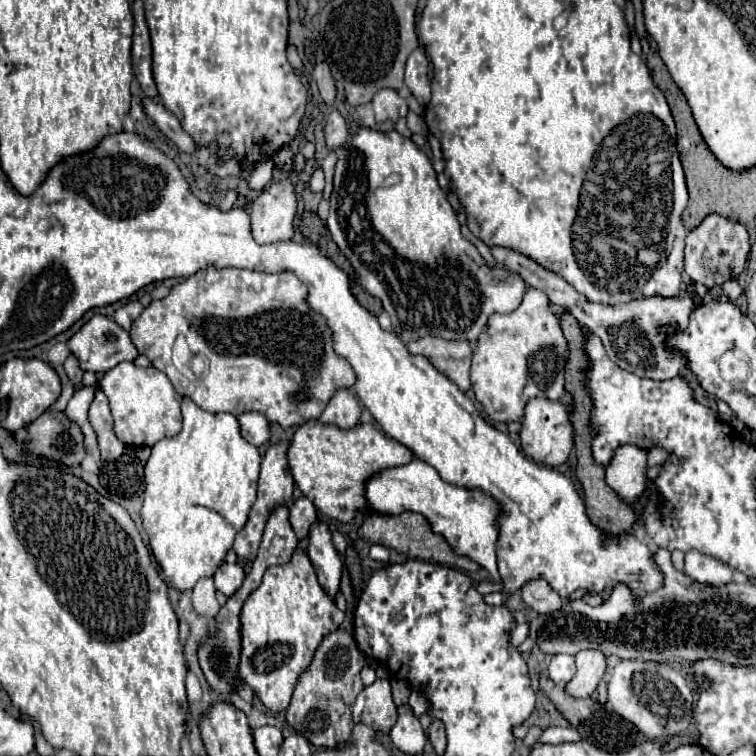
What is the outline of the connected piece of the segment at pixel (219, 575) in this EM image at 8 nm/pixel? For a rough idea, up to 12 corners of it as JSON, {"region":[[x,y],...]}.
{"region":[[222,563],[214,585],[226,597],[242,585],[240,563]]}

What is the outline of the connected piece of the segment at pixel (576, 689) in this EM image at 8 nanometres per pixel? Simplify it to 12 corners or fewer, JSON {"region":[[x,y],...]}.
{"region":[[598,649],[576,655],[578,673],[566,685],[572,697],[592,697],[606,673]]}

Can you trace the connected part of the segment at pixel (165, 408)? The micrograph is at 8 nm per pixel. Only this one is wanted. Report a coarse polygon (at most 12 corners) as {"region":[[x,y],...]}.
{"region":[[156,367],[104,373],[114,433],[154,447],[182,429],[182,395]]}

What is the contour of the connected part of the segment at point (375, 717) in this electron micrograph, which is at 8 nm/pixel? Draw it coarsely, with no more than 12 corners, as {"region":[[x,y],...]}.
{"region":[[388,679],[364,687],[352,705],[356,723],[388,733],[396,705]]}

